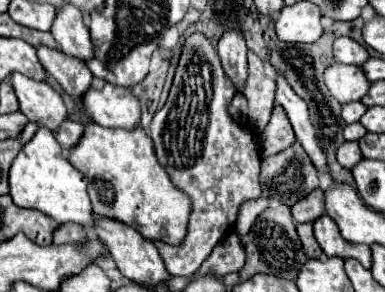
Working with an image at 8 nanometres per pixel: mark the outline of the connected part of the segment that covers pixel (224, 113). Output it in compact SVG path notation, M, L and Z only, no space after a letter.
M202 34L186 38L170 96L150 124L150 136L158 162L168 170L172 182L192 198L188 236L180 246L156 242L170 274L192 276L210 256L212 248L234 228L242 202L260 198L258 136L246 124L238 124L226 106L236 94L224 76L216 46Z

